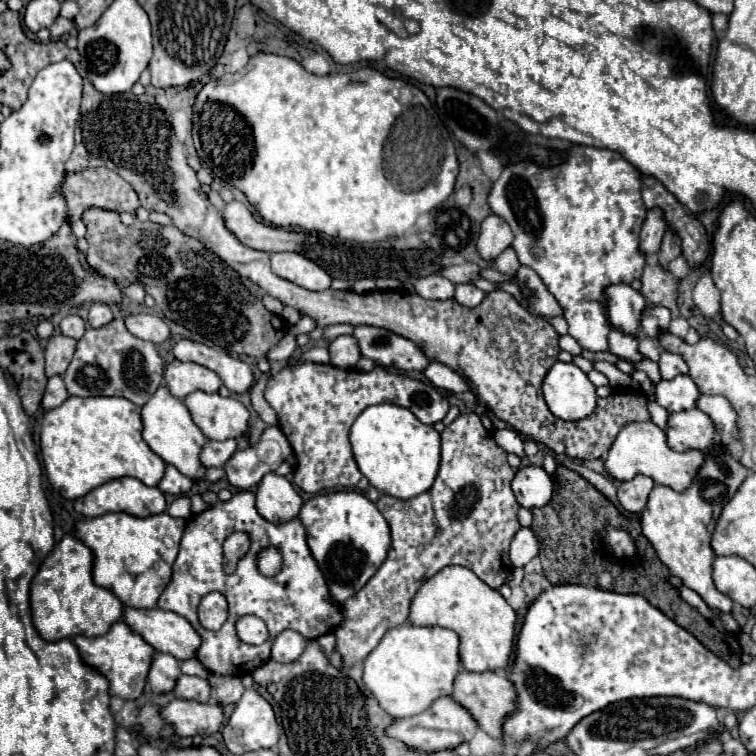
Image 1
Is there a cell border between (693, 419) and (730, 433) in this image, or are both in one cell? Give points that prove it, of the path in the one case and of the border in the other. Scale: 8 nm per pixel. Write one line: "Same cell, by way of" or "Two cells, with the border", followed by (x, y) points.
Two cells, with the border (696, 407), (699, 408), (701, 412), (705, 412), (705, 414), (709, 416), (709, 418), (713, 421), (717, 438)

